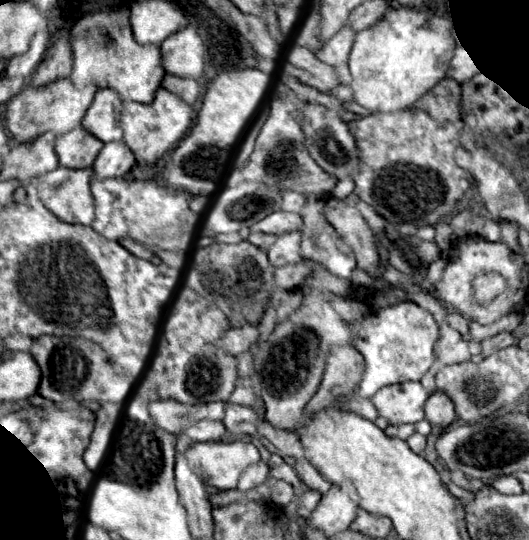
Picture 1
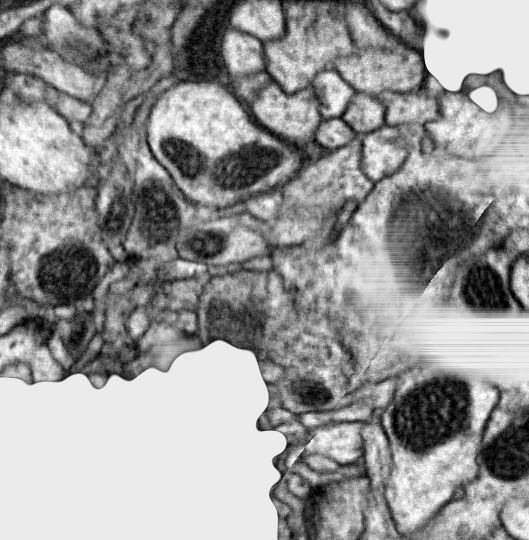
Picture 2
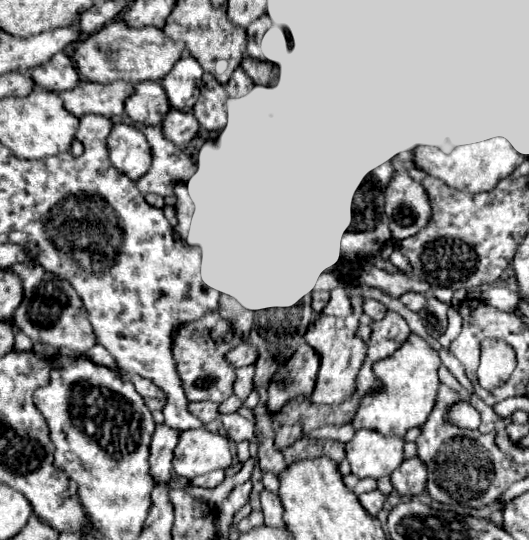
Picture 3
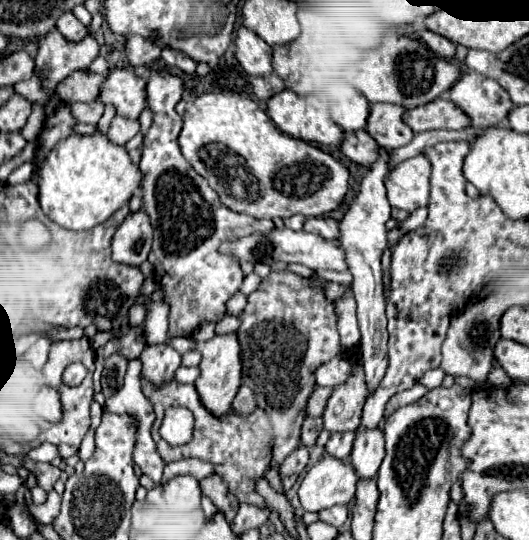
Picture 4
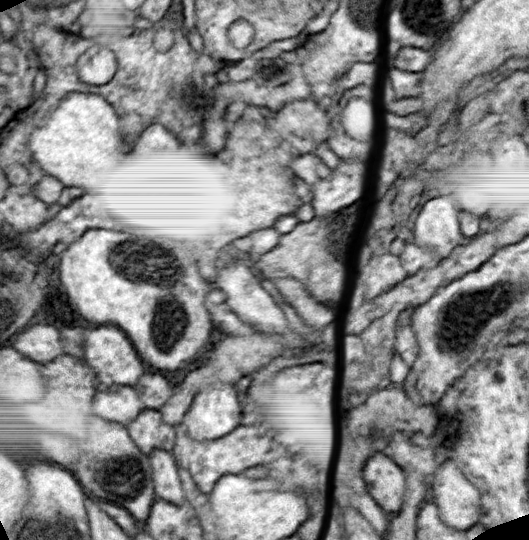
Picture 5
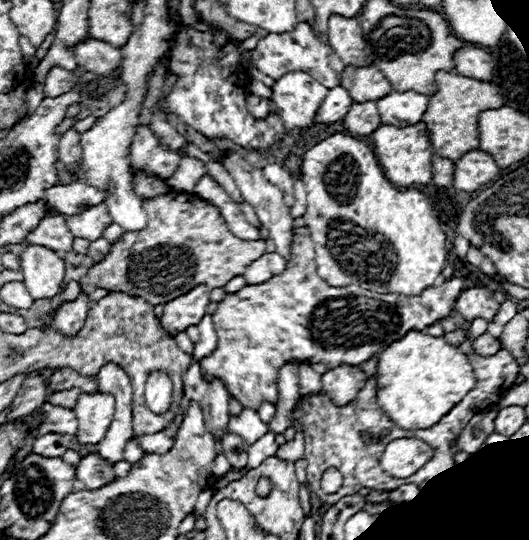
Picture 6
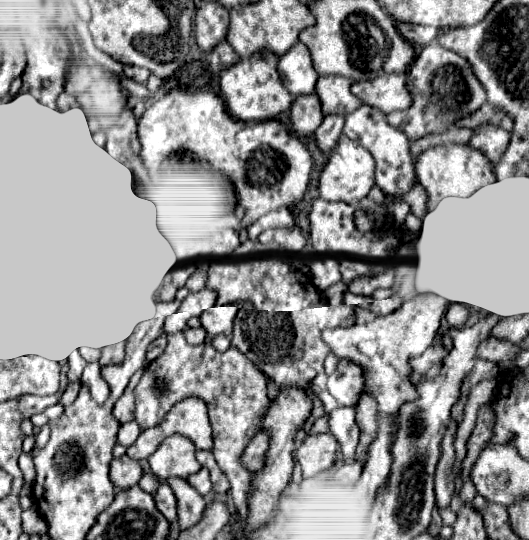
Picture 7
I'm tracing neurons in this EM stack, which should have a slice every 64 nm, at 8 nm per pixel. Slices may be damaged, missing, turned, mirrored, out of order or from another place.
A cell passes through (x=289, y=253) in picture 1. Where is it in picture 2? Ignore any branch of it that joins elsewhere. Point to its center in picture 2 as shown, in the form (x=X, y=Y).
(x=186, y=291)

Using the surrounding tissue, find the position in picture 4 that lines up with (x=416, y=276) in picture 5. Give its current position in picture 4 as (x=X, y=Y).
(x=359, y=439)

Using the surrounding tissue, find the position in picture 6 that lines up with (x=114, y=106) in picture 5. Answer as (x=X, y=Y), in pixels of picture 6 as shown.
(x=388, y=417)

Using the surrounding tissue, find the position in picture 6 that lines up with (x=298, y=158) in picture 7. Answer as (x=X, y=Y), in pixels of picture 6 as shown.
(x=334, y=143)

